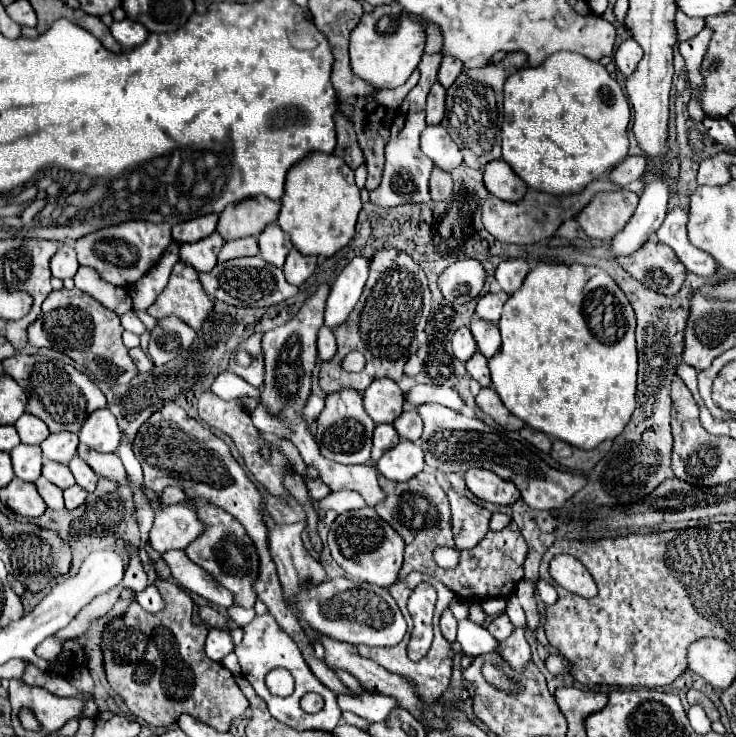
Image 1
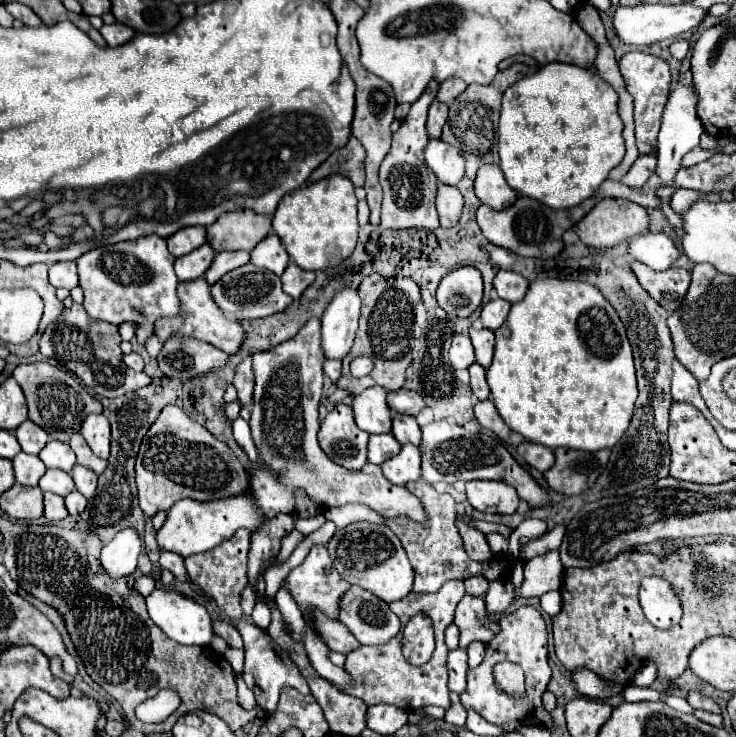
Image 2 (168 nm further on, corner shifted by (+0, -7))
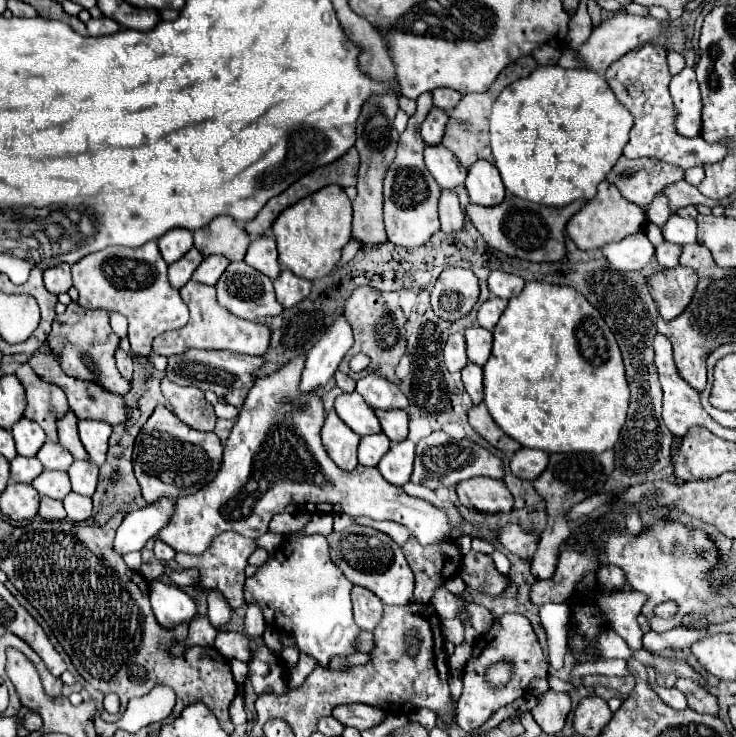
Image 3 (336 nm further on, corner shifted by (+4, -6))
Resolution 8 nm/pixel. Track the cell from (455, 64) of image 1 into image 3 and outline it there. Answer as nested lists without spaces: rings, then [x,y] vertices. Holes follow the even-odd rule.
[[[451,88],[433,90],[433,104],[445,112],[451,112],[459,100],[461,100],[461,94],[457,90],[451,90]]]

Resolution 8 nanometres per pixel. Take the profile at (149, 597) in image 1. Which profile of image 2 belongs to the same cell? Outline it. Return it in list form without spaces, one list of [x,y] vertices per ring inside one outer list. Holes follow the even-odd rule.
[[[157,587],[149,597],[147,597],[147,607],[149,607],[149,617],[153,619],[153,623],[163,629],[171,639],[175,639],[177,643],[183,645],[199,645],[199,647],[209,647],[213,643],[213,627],[211,627],[211,617],[207,613],[207,609],[199,603],[195,603],[189,597],[183,597],[175,591],[165,591],[161,587]]]

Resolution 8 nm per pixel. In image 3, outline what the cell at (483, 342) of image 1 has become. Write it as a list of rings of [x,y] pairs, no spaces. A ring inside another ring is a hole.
[[[473,326],[465,330],[465,340],[467,340],[467,358],[469,362],[483,366],[487,358],[491,356],[491,342],[493,334],[481,326]]]

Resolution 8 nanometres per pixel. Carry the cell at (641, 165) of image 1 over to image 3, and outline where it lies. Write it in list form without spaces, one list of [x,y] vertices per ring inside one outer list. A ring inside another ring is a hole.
[[[621,156],[605,180],[617,186],[625,200],[641,208],[647,208],[653,196],[663,186],[669,186],[681,178],[683,178],[683,170],[677,166],[669,166],[653,158],[629,160]]]

